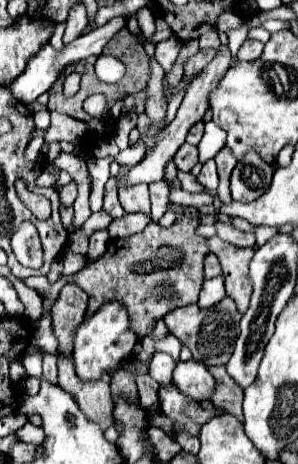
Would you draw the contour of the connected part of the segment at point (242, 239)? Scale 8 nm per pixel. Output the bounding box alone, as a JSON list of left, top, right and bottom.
[217,221,255,247]

